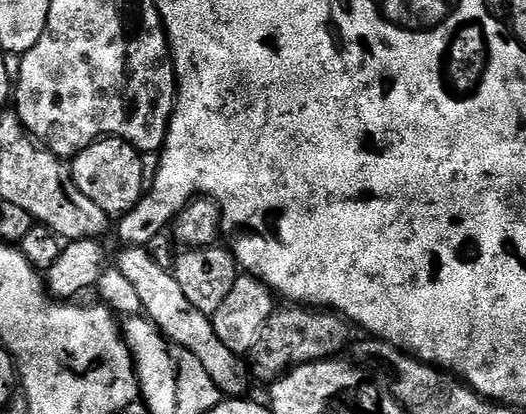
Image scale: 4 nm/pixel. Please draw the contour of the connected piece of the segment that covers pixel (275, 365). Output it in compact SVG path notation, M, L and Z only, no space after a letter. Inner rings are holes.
M296 303L285 308L289 309L274 308L267 323L263 323L255 343L249 348L247 365L256 380L258 377L261 381L272 383L297 365L336 358L340 354L337 352L345 344L350 344L351 325L340 313L316 307L302 307Z

